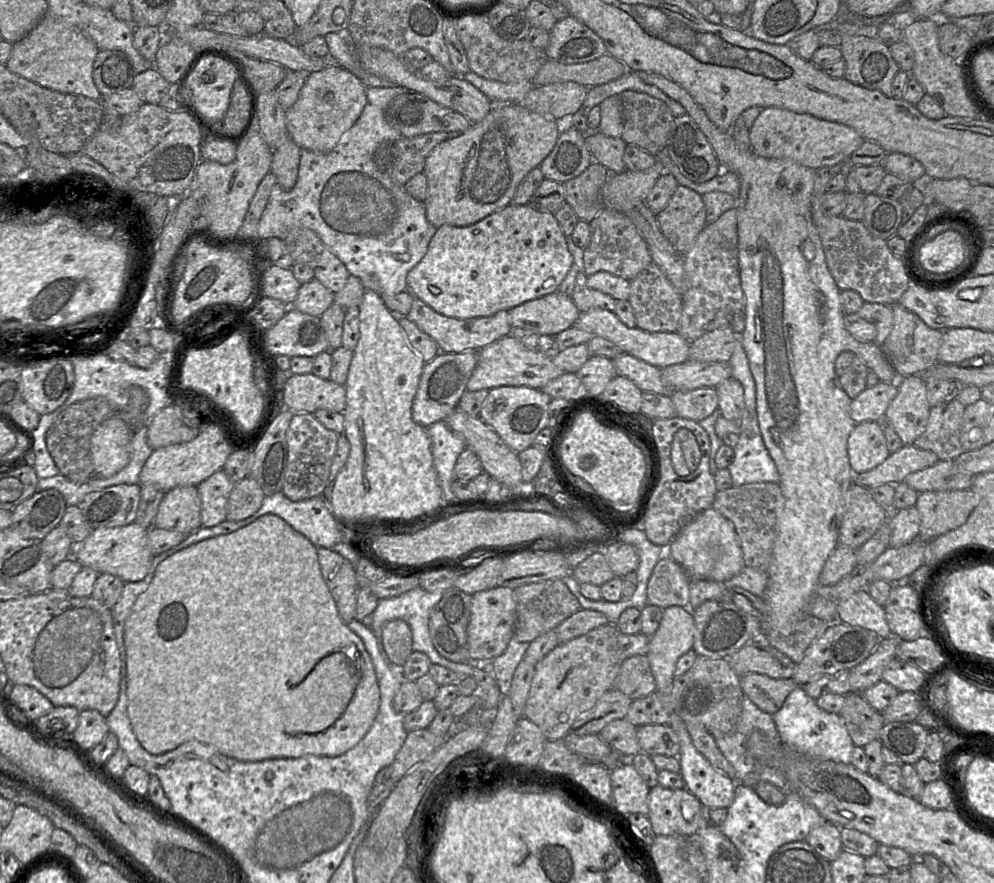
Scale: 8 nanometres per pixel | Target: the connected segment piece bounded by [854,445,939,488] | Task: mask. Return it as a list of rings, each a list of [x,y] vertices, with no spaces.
[[[904,445],[875,468],[861,474],[854,474],[854,482],[866,488],[882,484],[895,485],[903,482],[910,473],[931,467],[938,461],[937,454],[930,450]]]

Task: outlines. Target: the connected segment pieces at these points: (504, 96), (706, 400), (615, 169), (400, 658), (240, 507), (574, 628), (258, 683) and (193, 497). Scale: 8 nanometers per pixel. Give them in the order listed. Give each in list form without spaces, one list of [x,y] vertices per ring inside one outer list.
[[[472,71],[461,77],[480,90],[493,104],[520,102],[534,87],[531,81],[503,83],[483,78]]]
[[[715,388],[670,391],[670,398],[677,416],[697,422],[707,418],[718,408],[718,395]]]
[[[598,132],[587,137],[585,143],[592,155],[592,162],[600,163],[610,173],[621,173],[627,170],[623,162],[627,143],[621,137],[605,136]]]
[[[397,619],[383,625],[380,652],[390,666],[403,666],[413,652],[412,632],[407,622]]]
[[[250,476],[235,483],[228,500],[227,521],[244,520],[261,507],[265,493],[259,483]]]
[[[580,609],[553,630],[556,631],[559,643],[565,643],[608,623],[608,618],[603,613],[595,610]]]
[[[265,514],[230,534],[198,542],[162,561],[155,569],[148,589],[138,596],[125,620],[124,642],[128,716],[139,743],[152,755],[160,755],[184,742],[197,740],[213,745],[222,754],[240,761],[305,755],[338,757],[363,739],[378,714],[380,689],[371,657],[361,638],[339,616],[336,602],[322,577],[317,547],[274,514]]]
[[[178,486],[165,492],[153,526],[184,535],[201,527],[201,499],[197,487]]]

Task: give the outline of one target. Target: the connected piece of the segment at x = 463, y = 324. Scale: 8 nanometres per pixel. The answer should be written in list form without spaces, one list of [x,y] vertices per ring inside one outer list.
[[[414,297],[411,309],[406,317],[437,343],[439,352],[478,351],[512,332],[511,317],[507,310],[501,310],[491,316],[462,320],[440,314],[418,297]]]

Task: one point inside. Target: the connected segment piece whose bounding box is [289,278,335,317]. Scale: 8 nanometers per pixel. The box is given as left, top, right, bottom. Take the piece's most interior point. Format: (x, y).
(313, 298)

